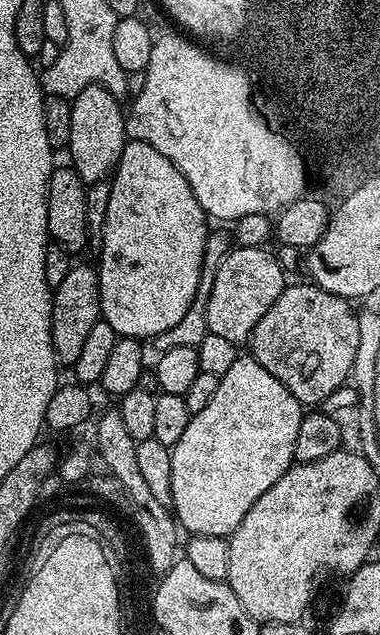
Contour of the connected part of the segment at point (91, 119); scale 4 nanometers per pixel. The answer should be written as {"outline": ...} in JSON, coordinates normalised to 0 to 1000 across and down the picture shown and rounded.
{"outline":[[[239,134],[226,137],[205,151],[187,154],[184,175],[184,219],[174,233],[176,244],[189,246],[184,254],[187,265],[197,266],[200,274],[218,282],[224,293],[237,293],[253,285],[276,283],[303,268],[308,257],[332,227],[332,178],[321,170],[318,161],[279,137],[266,134]]]}

